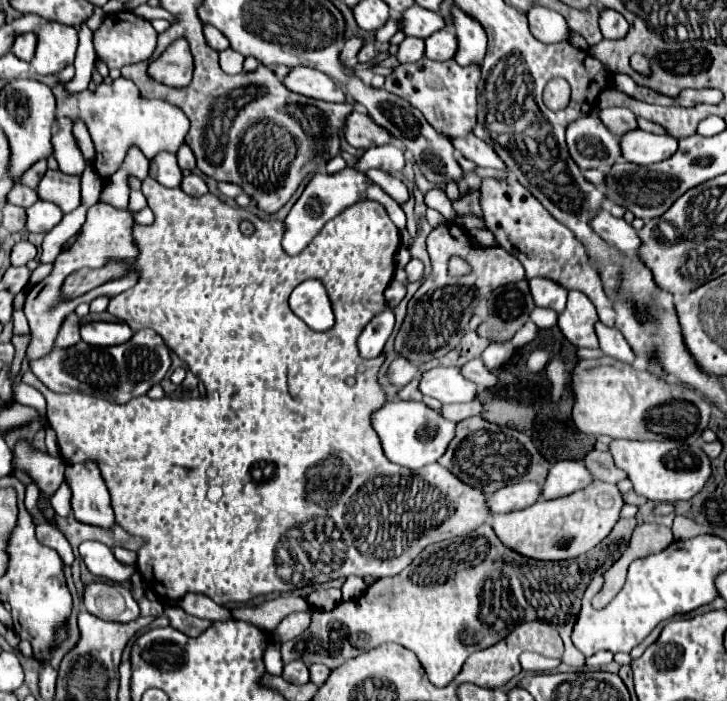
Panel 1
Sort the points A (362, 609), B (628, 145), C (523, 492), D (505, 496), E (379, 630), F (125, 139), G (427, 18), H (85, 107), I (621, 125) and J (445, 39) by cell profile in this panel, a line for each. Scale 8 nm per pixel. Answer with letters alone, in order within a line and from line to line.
A E
B
C D
F H
G
I
J

